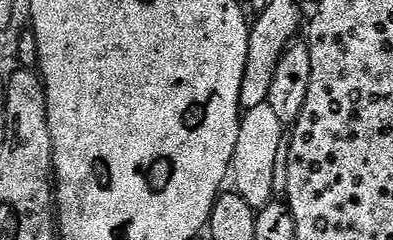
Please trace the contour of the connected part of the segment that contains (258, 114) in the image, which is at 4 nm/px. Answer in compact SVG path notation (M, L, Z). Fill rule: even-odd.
M268 104L252 107L242 114L240 139L236 139L236 155L230 164L232 185L238 194L255 211L275 200L274 176L280 173L280 158L284 153L284 127L280 118Z

